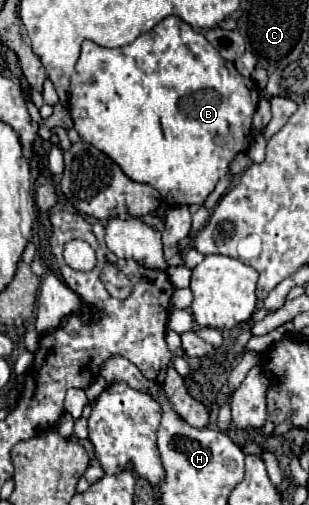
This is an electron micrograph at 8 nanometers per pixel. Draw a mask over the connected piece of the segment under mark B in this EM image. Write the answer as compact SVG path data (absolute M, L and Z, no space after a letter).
M168 16L160 24L156 24L150 32L142 34L132 44L122 46L122 48L102 48L102 46L94 44L94 42L84 42L80 58L76 62L76 70L72 74L68 110L70 110L70 116L74 120L74 128L80 134L80 138L84 142L96 146L104 154L108 154L124 170L124 174L128 178L132 178L134 182L154 186L168 206L184 206L184 204L190 206L190 204L204 204L204 200L212 194L218 180L224 174L230 172L232 160L240 152L246 152L250 148L250 142L252 142L252 116L256 112L256 102L252 98L252 92L246 88L244 76L234 68L232 62L226 62L218 54L218 50L198 30L194 30L190 24L182 22L176 16Z

